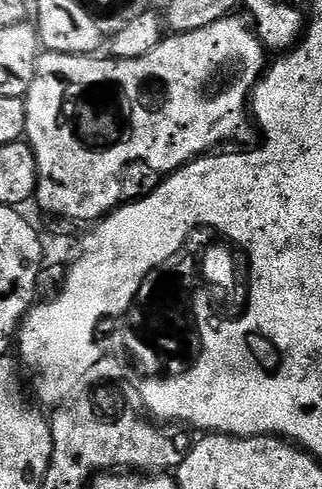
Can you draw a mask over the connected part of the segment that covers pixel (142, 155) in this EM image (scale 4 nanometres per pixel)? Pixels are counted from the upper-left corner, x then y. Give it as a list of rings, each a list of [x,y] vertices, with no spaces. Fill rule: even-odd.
[[[235,17],[222,18],[205,28],[197,28],[193,32],[172,33],[170,36],[164,37],[163,41],[157,44],[157,48],[153,48],[137,60],[121,60],[110,56],[92,56],[89,54],[58,54],[52,50],[40,53],[33,76],[33,84],[25,99],[27,104],[27,133],[25,138],[31,151],[35,154],[39,169],[39,187],[35,190],[35,198],[38,199],[38,202],[40,201],[40,208],[48,210],[48,215],[56,218],[71,217],[82,224],[94,224],[106,218],[112,210],[119,209],[124,201],[123,194],[129,193],[131,186],[135,186],[136,191],[134,193],[136,195],[150,194],[162,184],[163,179],[168,178],[176,170],[180,170],[182,166],[186,166],[188,162],[203,157],[204,154],[222,147],[219,146],[222,142],[237,137],[246,128],[247,118],[249,122],[251,92],[259,83],[265,69],[265,61],[263,62],[265,47],[259,41],[259,36],[254,29],[246,21],[243,23],[241,19]],[[87,174],[91,174],[91,182],[95,185],[95,194],[99,198],[79,198],[83,194],[83,185],[87,182]]]

